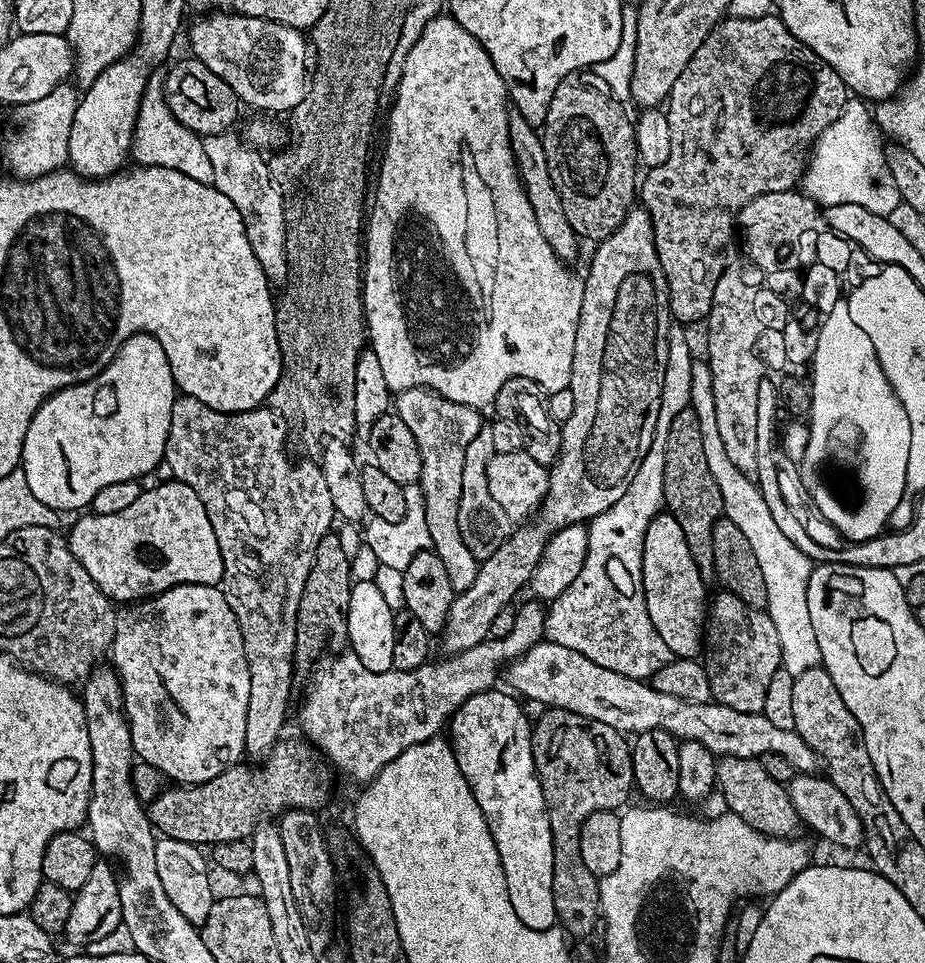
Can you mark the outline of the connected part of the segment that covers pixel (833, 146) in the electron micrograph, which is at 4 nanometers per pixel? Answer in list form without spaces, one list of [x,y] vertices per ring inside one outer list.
[[[849,99],[840,117],[826,126],[810,149],[802,177],[803,195],[820,206],[857,204],[888,217],[902,201],[887,165],[885,149],[886,140],[876,126],[873,109],[863,99]]]

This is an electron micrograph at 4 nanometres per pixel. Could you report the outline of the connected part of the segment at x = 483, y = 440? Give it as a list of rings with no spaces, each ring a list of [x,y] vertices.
[[[481,427],[480,432],[466,446],[466,458],[462,465],[462,498],[458,508],[458,526],[462,540],[476,559],[483,562],[492,556],[514,531],[514,522],[498,506],[498,501],[490,495],[490,482],[486,482],[486,468],[490,466],[490,458],[496,456],[494,441],[490,427]]]

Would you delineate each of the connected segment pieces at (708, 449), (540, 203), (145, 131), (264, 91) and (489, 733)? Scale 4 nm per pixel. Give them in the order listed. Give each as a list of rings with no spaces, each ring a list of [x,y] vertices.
[[[696,358],[692,362],[690,378],[690,407],[698,414],[698,426],[702,434],[702,454],[706,454],[706,466],[710,466],[710,474],[714,474],[714,482],[718,482],[720,503],[723,515],[742,534],[746,534],[746,542],[750,542],[750,550],[754,550],[754,558],[758,558],[758,566],[762,566],[762,578],[766,582],[767,613],[778,631],[781,644],[782,664],[786,662],[802,662],[808,660],[813,666],[819,665],[821,651],[815,637],[814,626],[810,622],[809,604],[806,602],[808,579],[814,567],[814,561],[805,554],[774,522],[774,514],[770,514],[770,506],[766,506],[766,498],[760,492],[759,483],[749,473],[738,470],[734,462],[726,454],[726,446],[722,446],[722,434],[718,434],[718,414],[714,410],[714,382],[703,359]]]
[[[515,110],[509,111],[508,129],[516,173],[520,175],[520,181],[524,183],[524,192],[530,198],[534,216],[538,218],[538,228],[542,230],[546,242],[550,242],[554,254],[565,262],[572,262],[571,260],[576,256],[578,237],[570,222],[566,222],[566,210],[562,210],[560,192],[554,186],[554,178],[550,178],[550,166],[546,162],[546,150],[541,133],[537,125],[526,122],[526,118],[522,118],[522,114]]]
[[[159,79],[149,80],[144,90],[144,97],[140,99],[140,109],[136,119],[136,133],[132,139],[131,159],[137,165],[149,168],[162,166],[170,170],[178,170],[186,174],[186,178],[200,179],[203,184],[211,184],[214,178],[214,169],[206,158],[206,150],[201,137],[191,132],[170,110],[164,97],[164,85]]]
[[[212,10],[195,19],[188,32],[191,55],[210,66],[247,107],[261,108],[264,114],[288,114],[302,102],[308,92],[310,44],[301,29],[223,10]]]
[[[496,691],[474,694],[454,713],[450,721],[452,752],[472,787],[474,798],[486,818],[486,826],[490,826],[494,846],[498,846],[506,876],[504,888],[510,894],[512,912],[518,914],[518,918],[530,930],[555,928],[558,921],[554,910],[554,842],[550,834],[548,804],[544,800],[532,757],[532,724],[530,716],[528,720],[527,714],[520,709],[521,701],[515,695]]]

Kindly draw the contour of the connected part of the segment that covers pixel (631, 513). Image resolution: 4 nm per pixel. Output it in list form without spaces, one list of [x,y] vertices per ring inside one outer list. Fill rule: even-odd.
[[[662,418],[634,482],[626,486],[626,494],[587,525],[588,549],[586,562],[578,578],[566,586],[557,600],[551,601],[544,620],[544,634],[558,646],[567,646],[586,654],[590,662],[606,666],[635,680],[655,677],[674,658],[670,646],[662,642],[662,634],[654,630],[646,610],[642,582],[642,550],[646,530],[654,517],[659,516],[664,503],[664,467],[668,420]]]

